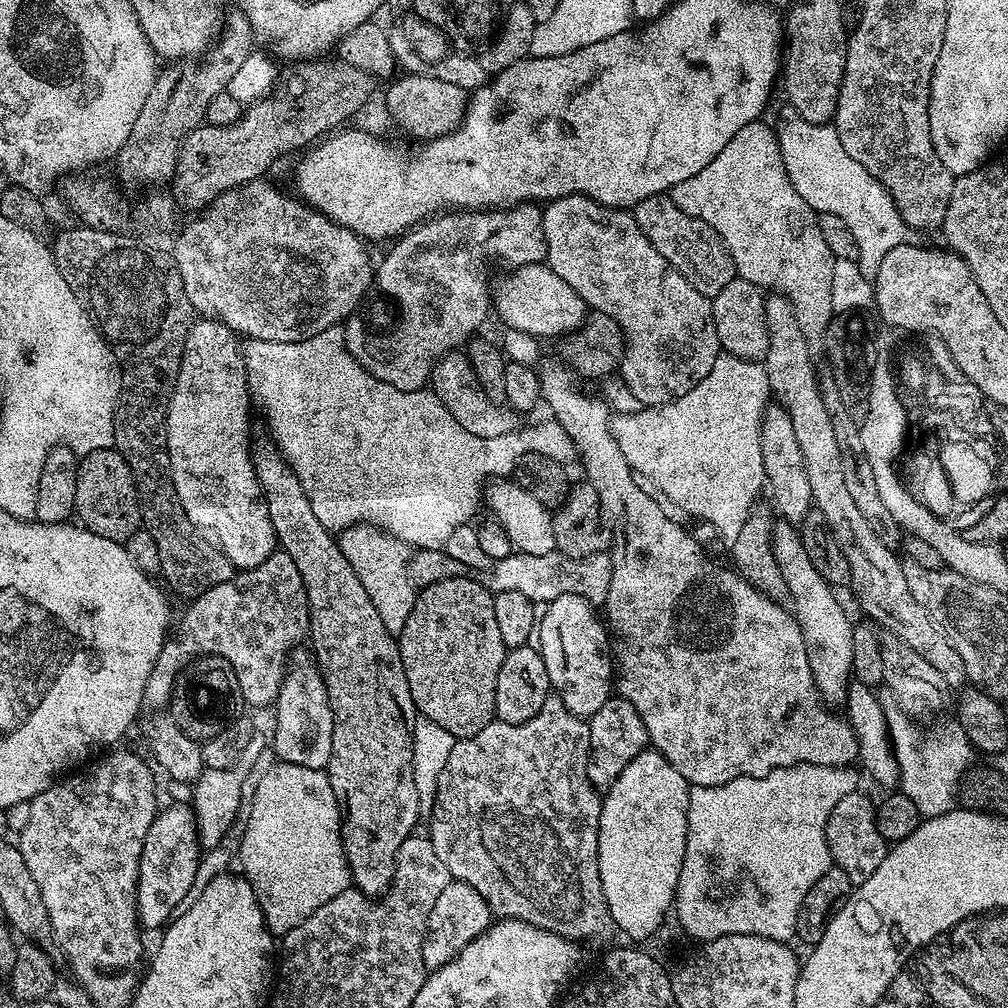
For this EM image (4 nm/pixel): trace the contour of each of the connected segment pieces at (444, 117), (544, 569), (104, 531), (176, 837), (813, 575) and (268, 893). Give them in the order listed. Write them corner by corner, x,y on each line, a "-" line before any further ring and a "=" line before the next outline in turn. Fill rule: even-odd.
411,74
401,76
401,80
391,81
393,84
384,96
384,104
394,123
406,128
410,135
417,136
417,141
420,142
445,136
460,127
464,110
468,107
467,91
453,83
442,82
439,78
=
559,550
542,554
541,557
513,551
511,556
493,563
490,571
483,577
482,583
493,594
506,590
518,590
518,594
526,594
526,598
534,602
547,602
554,598
562,598
562,594
578,594
589,600
593,606
602,606
610,590
611,577
612,557
607,551
581,560
570,558
565,552
=
115,447
87,453
78,464
78,490
74,516
83,527
102,538
127,542
141,527
140,504
130,466
=
187,803
161,807
146,833
138,866
136,915
145,929
163,929
173,919
182,898
186,898
186,890
190,890
190,882
194,882
201,855
202,847
193,809
=
776,522
772,526
772,549
774,558
778,558
782,578
786,578
786,590
790,601
790,611
795,616
798,626
802,630
802,638
806,642
806,658
810,658
810,670
814,674
816,689
820,691
820,699
829,706
836,706
847,698
848,686
853,679
852,659
854,620
848,617
846,609
840,605
837,593
831,584
814,570
814,562
810,562
810,554
806,554
806,546
802,544
800,533
793,525
785,522
=
283,762
273,763
272,769
258,782
254,802
248,812
246,834
238,853
243,875
247,876
257,897
262,901
264,921
273,937
282,938
298,926
314,910
326,906
330,898
342,894
350,886
348,863
344,857
344,839
340,837
340,807
328,781
327,771
310,766
294,766

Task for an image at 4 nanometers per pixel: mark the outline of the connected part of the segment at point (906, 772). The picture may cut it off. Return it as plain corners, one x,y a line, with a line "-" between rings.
898,710
896,712
891,711
888,714
888,728
893,753
899,768
899,791
906,794
910,798
910,802
914,802
921,817
928,819
941,816
955,807
956,788
958,792
963,776
969,771
973,763
973,761
971,762
972,756
974,757
973,746
969,739
966,738
965,731
960,726
960,721
955,718
950,720
950,732
946,732
943,735
928,736
917,721
913,721
903,711

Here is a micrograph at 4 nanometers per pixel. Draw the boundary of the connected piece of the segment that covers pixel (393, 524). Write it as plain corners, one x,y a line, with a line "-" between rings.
340,324
314,334
309,340
298,342
248,340
243,345
242,351
248,375
248,390
255,407
257,404
258,407
264,408
264,420
268,423
267,435
272,437
278,450
284,456
284,461
294,470
298,482
302,482
302,490
306,490
306,498
310,498
310,506
314,509
318,522
322,522
322,526
326,526
336,534
343,532
346,528
352,528
355,524
374,524
377,528
383,528
391,536
397,536
399,540
413,549
443,550
450,534
454,534
458,526
469,523
473,519
471,516
479,510
480,506
482,508
482,497
485,495
489,481
501,474
511,473
519,465
523,456
528,455
529,452
542,454
546,458
554,458
554,462
562,465
567,465
568,460
577,459
576,448
572,445
570,434
566,434
566,430
562,430
558,421
551,418
545,418
541,424
536,424
533,428
521,427
519,431
502,434
502,438
478,438
478,434
466,434
464,427
458,426
454,414
450,414
450,410
442,406
442,402
431,390
403,392
386,382
372,379
372,375
350,354
346,346
343,327

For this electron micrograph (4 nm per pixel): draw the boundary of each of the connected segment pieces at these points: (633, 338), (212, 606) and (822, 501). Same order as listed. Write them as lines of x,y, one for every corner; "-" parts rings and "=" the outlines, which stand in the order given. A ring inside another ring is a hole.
563,196
547,201
542,208
542,234
546,242
545,261
562,282
568,283
574,294
584,299
593,312
601,312
622,328
625,355
620,361
619,377
643,407
656,407
689,393
709,374
715,359
722,354
717,331
714,330
712,303
702,295
642,234
635,215
619,208
606,208
586,196
=
283,550
272,552
262,566
237,571
228,581
218,582
187,606
189,608
185,610
180,625
177,628
175,625
174,631
165,638
162,650
158,652
158,662
154,662
154,670
150,670
150,678
146,678
144,708
152,714
167,709
172,702
178,674
198,656
224,656
230,662
245,705
253,704
256,708
275,705
280,683
290,662
290,653
300,639
308,636
306,586
302,582
302,574
298,574
298,566
294,566
294,558
290,558
290,554
=
772,294
764,301
766,310
766,330
768,331
768,349
762,361
768,375
768,386
771,395
784,407
793,423
798,446
810,478
813,491
813,505
826,514
826,522
830,526
838,546
842,546
842,554
846,554
846,562
850,562
850,591
856,595
860,608
869,621
875,622
885,633
899,638
910,646
910,650
922,654
942,678
946,678
949,688
960,690
965,687
968,675
966,666
962,666
962,658
954,646
946,638
946,634
918,606
914,594
910,594
910,586
906,586
906,574
901,557
895,556
893,549
870,530
870,522
862,518
862,510
853,502
846,487
846,478
842,471
842,453
838,450
838,442
834,435
834,422
830,422
830,414
826,414
826,406
820,393
820,377
814,361
814,353
808,349
806,338
802,334
802,326
798,326
796,307
779,294

